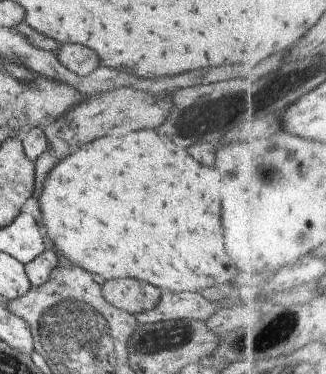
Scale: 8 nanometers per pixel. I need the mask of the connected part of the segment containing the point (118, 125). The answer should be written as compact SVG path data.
M117 89L117 91L86 97L83 102L60 115L51 125L43 129L47 145L46 150L40 153L34 161L35 183L33 185L35 187L33 187L32 197L35 200L38 199L38 194L51 167L60 162L63 157L67 157L69 153L75 153L79 149L79 145L85 145L85 143L101 137L101 135L112 136L112 133L121 135L121 133L151 129L151 127L155 129L155 125L159 125L163 121L163 119L155 117L157 113L159 115L163 113L161 103L165 103L165 99L155 103L155 99L151 99L147 93L137 93L133 89Z

